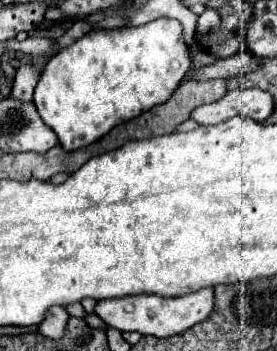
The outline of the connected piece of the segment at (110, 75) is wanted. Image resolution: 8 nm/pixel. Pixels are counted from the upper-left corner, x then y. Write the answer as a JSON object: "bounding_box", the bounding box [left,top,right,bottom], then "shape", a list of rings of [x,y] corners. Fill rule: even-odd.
{"bounding_box":[34,18,192,150],"shape":[[[158,18],[144,26],[124,26],[116,30],[92,30],[72,46],[60,50],[48,60],[42,78],[34,90],[34,104],[42,120],[56,132],[64,150],[78,150],[108,134],[114,126],[128,122],[156,104],[162,104],[178,88],[192,68],[192,56],[182,36],[182,24],[170,18]]]}

